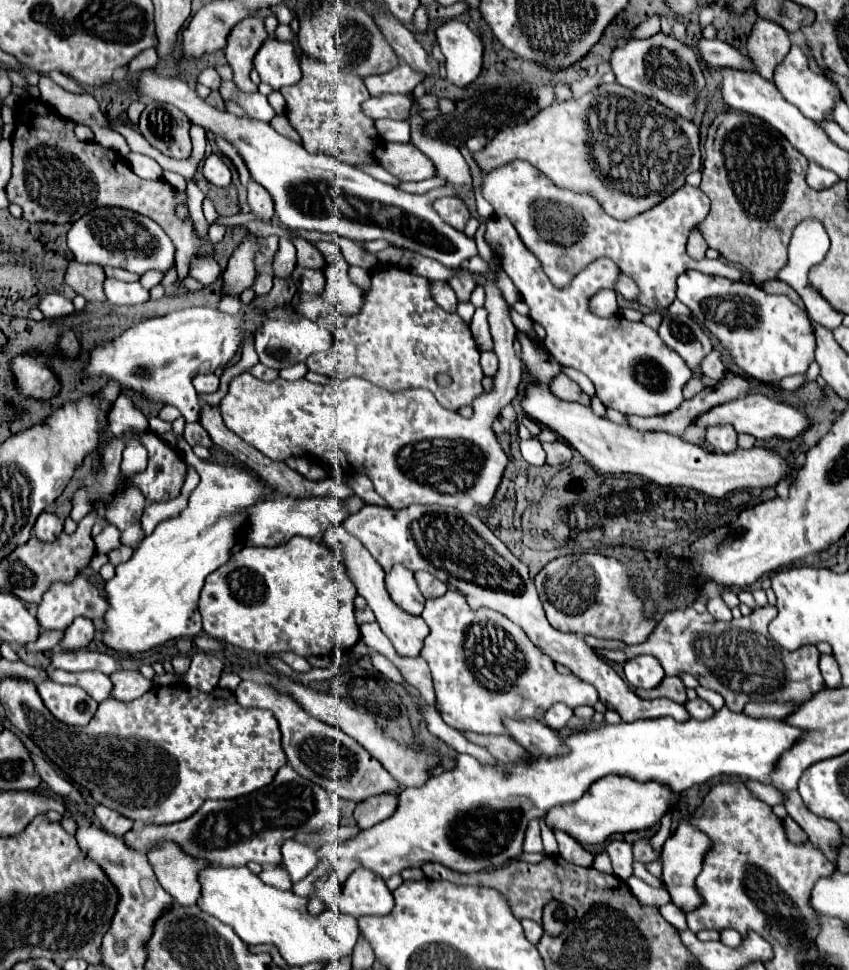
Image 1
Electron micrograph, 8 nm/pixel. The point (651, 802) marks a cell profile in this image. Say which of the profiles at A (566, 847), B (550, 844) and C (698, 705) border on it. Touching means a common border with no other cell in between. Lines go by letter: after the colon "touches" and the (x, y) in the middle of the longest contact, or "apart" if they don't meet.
A: touches (568, 835)
B: touches (547, 825)
C: apart

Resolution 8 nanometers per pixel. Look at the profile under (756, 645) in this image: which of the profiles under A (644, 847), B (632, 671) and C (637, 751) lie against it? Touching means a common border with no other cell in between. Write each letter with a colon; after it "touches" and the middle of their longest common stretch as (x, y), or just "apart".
A: apart
B: touches (649, 655)
C: touches (731, 709)

